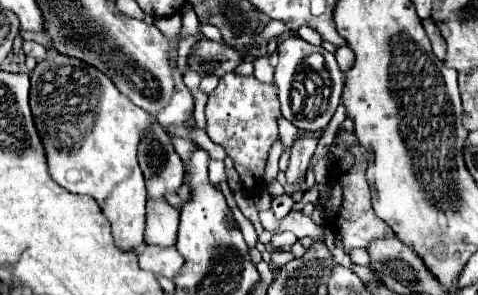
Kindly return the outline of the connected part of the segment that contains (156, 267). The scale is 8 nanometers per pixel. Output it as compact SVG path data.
M145 247L139 255L139 265L145 271L151 271L155 275L163 275L167 279L175 279L175 275L183 267L183 257L175 247L159 249L159 247Z

